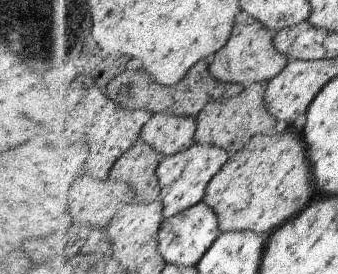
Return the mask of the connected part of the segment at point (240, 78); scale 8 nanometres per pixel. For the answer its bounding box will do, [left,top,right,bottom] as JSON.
[212,16,291,85]

